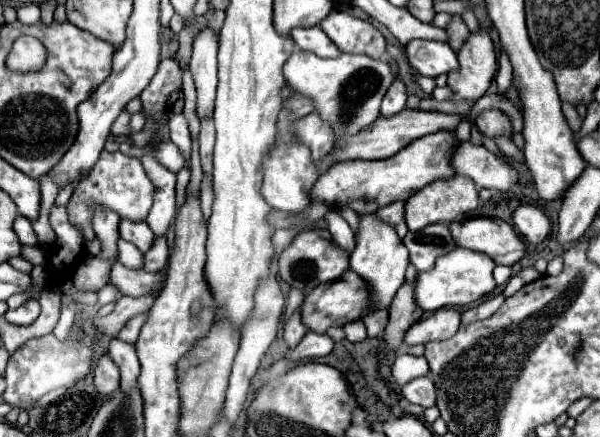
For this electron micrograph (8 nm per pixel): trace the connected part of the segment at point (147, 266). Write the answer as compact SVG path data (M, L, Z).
M159 237L159 239L155 239L155 243L149 249L149 253L145 253L143 269L149 271L149 273L155 273L155 271L159 271L165 265L167 257L169 257L169 253L167 253L167 239Z

